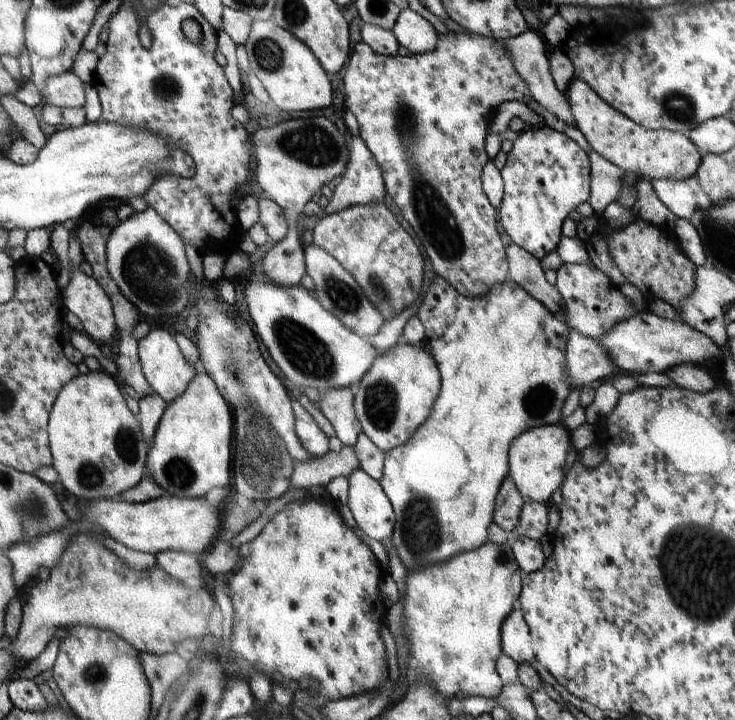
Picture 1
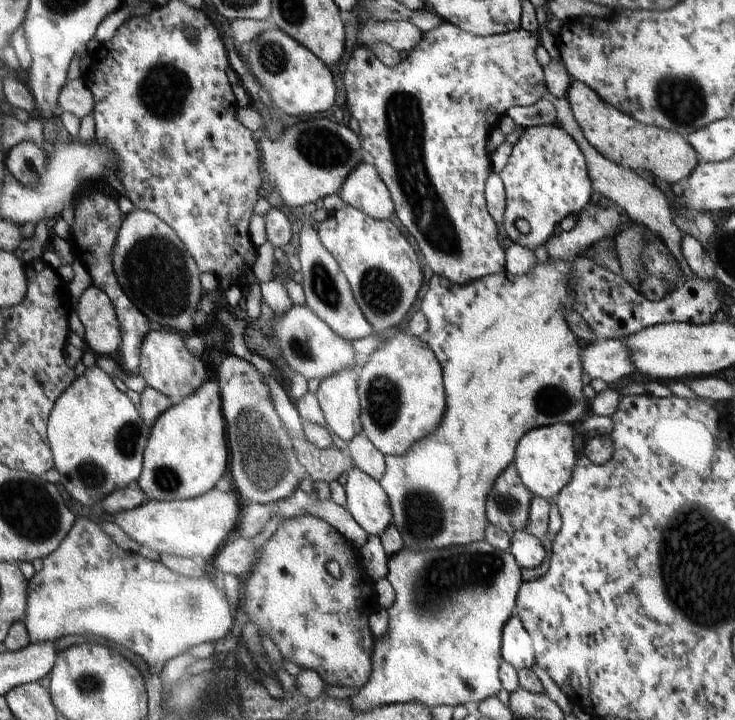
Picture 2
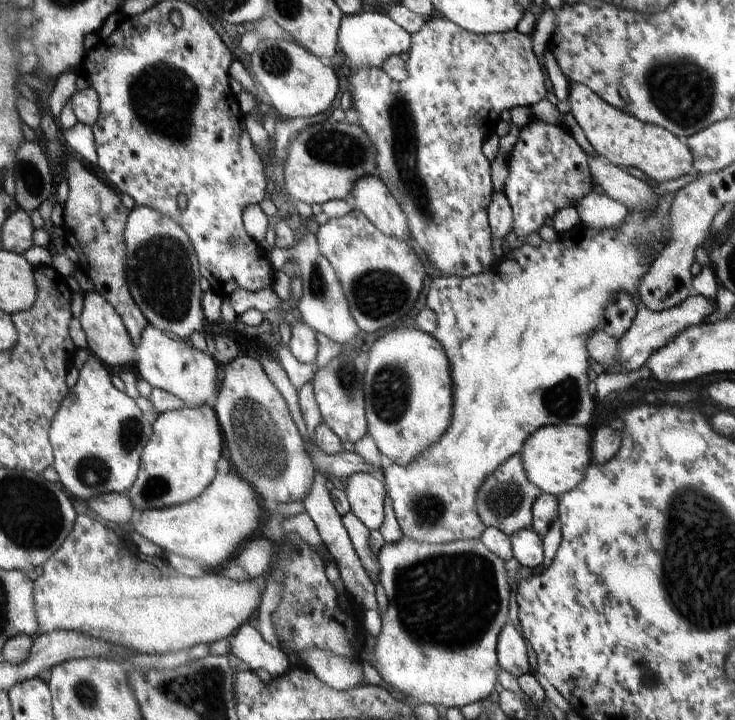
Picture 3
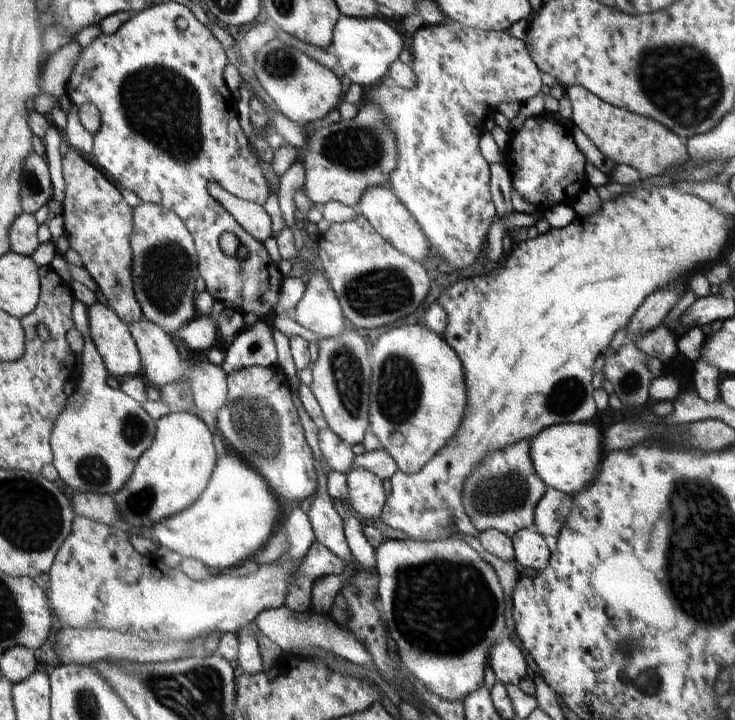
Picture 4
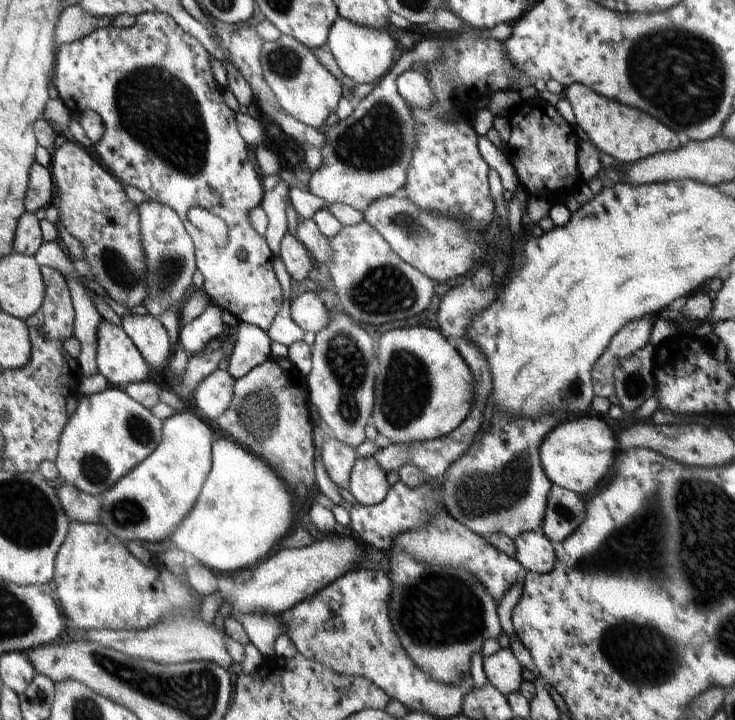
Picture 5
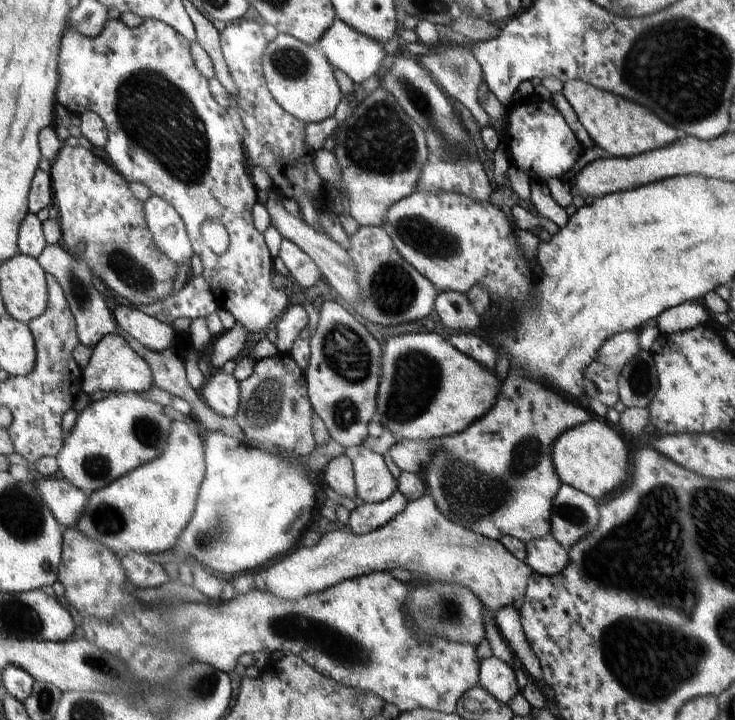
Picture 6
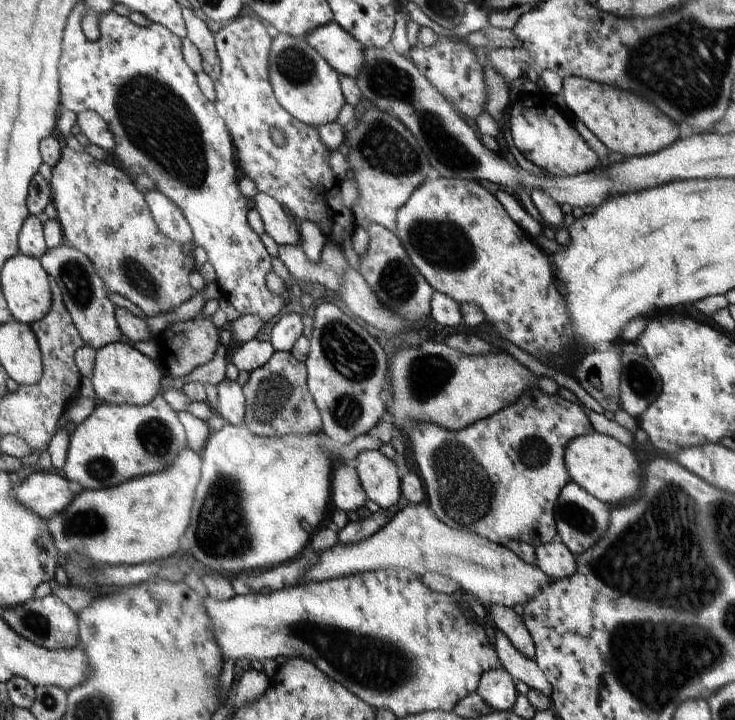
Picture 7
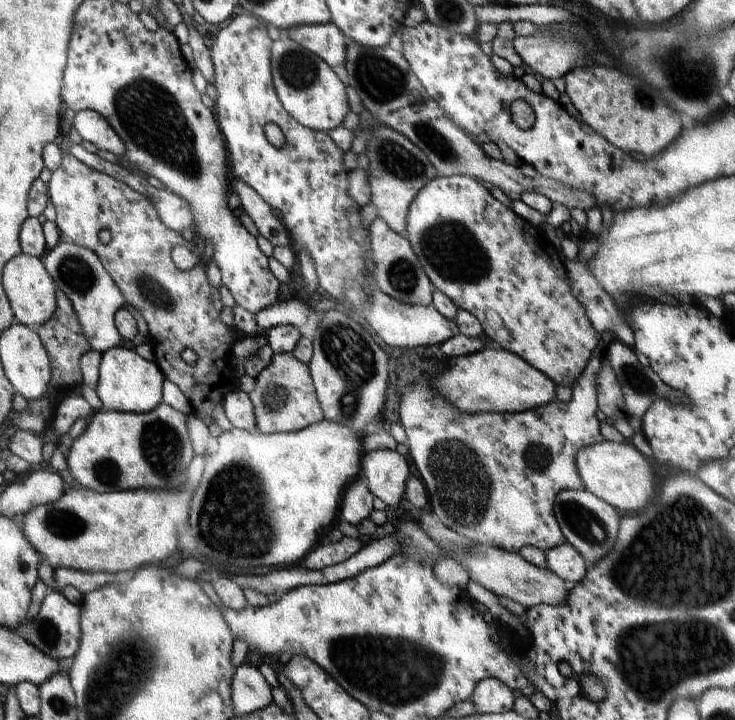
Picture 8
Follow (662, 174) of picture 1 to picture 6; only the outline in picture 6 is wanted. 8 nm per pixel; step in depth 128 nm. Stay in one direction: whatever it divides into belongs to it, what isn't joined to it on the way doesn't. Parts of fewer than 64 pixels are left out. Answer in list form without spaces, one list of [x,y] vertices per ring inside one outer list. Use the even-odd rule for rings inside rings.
[[[567,80],[562,83],[562,94],[576,112],[594,144],[604,148],[613,157],[633,157],[661,149],[678,138],[676,129],[660,120],[649,108],[587,82]]]

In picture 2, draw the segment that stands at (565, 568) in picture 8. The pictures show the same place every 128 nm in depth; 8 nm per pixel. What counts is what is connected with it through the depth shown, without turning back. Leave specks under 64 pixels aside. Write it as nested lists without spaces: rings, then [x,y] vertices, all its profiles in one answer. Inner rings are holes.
[[[525,530],[513,532],[509,552],[520,568],[536,568],[546,556],[541,539]]]

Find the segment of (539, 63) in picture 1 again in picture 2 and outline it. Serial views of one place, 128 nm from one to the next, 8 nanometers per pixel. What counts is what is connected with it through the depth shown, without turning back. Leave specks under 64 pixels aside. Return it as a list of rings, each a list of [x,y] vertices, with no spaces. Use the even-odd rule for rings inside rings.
[[[547,89],[547,95],[543,97],[549,103],[554,105],[556,118],[560,126],[577,142],[580,150],[584,153],[587,164],[587,171],[591,180],[593,192],[598,192],[602,197],[606,196],[608,200],[621,206],[629,216],[632,223],[644,226],[645,229],[659,236],[659,239],[665,244],[665,247],[671,252],[671,255],[677,261],[683,276],[687,279],[695,277],[692,269],[688,266],[681,249],[681,239],[683,234],[681,230],[674,225],[674,212],[670,208],[667,196],[653,183],[645,180],[639,172],[620,166],[598,152],[583,135],[582,129],[578,126],[574,118],[570,103],[566,97],[555,98]]]

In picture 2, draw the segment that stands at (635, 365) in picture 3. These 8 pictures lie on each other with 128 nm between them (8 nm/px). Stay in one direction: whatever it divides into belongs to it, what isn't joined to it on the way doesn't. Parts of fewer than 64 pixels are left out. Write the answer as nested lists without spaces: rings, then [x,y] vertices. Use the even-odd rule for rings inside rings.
[[[596,339],[589,345],[582,345],[579,357],[584,372],[608,384],[632,376],[637,370],[629,348],[621,339]]]

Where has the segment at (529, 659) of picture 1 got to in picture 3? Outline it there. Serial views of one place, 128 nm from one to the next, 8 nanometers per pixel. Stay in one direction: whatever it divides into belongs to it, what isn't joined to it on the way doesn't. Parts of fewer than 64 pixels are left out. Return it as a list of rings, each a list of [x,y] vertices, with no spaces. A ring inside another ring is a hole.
[[[506,623],[500,631],[497,644],[497,661],[499,668],[518,678],[531,672],[528,662],[528,648],[522,635],[513,625]]]

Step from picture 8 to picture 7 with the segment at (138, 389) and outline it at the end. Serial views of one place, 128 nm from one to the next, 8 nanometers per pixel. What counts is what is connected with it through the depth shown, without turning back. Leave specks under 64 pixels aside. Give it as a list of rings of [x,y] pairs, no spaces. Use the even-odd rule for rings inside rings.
[[[126,341],[108,343],[96,349],[95,363],[91,381],[97,394],[98,402],[111,405],[144,406],[150,404],[162,388],[161,368]]]

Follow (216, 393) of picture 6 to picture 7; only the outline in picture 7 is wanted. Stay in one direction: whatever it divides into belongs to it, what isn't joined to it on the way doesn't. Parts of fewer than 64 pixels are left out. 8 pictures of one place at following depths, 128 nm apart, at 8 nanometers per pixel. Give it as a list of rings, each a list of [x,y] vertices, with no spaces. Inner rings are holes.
[[[224,379],[217,384],[218,412],[231,425],[242,426],[245,415],[245,396],[237,381]]]

